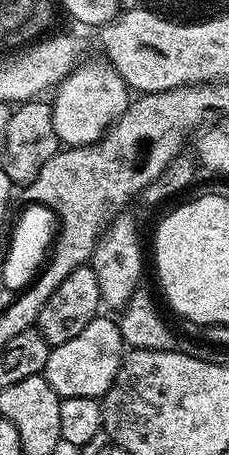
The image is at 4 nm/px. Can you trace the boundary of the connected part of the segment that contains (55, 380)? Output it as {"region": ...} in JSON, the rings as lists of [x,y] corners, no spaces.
{"region":[[[101,313],[87,321],[87,326],[76,337],[71,337],[71,341],[63,341],[63,345],[50,350],[43,374],[47,385],[55,389],[61,400],[67,397],[101,399],[111,389],[126,351],[118,320],[113,317],[108,319],[105,313]]]}

